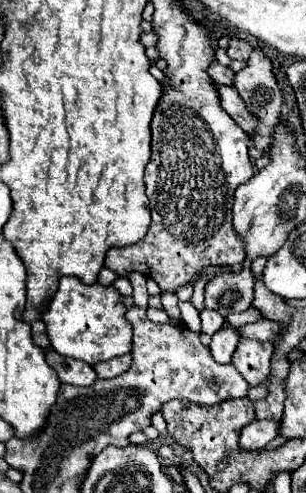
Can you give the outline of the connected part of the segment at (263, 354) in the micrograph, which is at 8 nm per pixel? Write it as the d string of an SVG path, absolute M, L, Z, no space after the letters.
M243 339L233 355L233 365L239 373L247 379L247 383L259 385L271 373L271 357L273 357L273 343L259 341L259 339Z

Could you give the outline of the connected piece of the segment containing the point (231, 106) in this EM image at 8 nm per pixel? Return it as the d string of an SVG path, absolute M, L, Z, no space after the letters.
M217 85L217 87L219 87L219 97L223 103L223 109L231 115L231 119L235 119L235 123L239 123L239 127L243 127L245 133L255 135L259 119L255 115L251 115L251 111L245 107L239 91L235 91L235 87L225 87L225 85Z

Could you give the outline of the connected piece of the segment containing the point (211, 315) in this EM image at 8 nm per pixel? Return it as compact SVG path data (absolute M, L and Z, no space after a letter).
M201 311L199 313L201 315L201 321L203 321L203 333L207 333L207 335L213 335L217 329L221 329L223 327L223 323L225 323L225 319L219 315L219 313L215 313L215 311Z

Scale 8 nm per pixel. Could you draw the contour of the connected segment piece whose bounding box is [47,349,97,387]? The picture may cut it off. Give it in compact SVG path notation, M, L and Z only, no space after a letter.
M53 349L47 351L47 363L57 371L61 383L87 387L97 379L91 365L87 365L83 361L77 361L77 359L71 359L71 357L65 357L65 355L59 355Z

